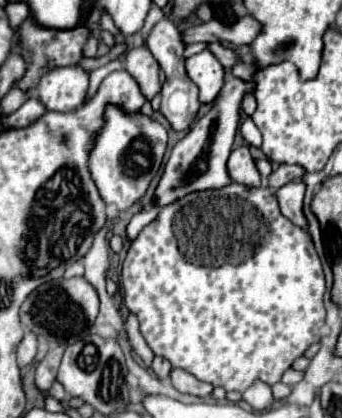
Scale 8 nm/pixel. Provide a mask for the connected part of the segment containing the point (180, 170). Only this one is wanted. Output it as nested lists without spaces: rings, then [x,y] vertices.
[[[231,78],[223,84],[215,106],[195,122],[193,130],[189,130],[171,150],[169,160],[165,164],[165,172],[155,188],[153,204],[167,206],[191,192],[209,190],[209,188],[223,188],[231,184],[227,174],[227,156],[233,146],[235,132],[239,128],[239,110],[243,92],[253,92],[253,82],[241,82],[239,78]]]

